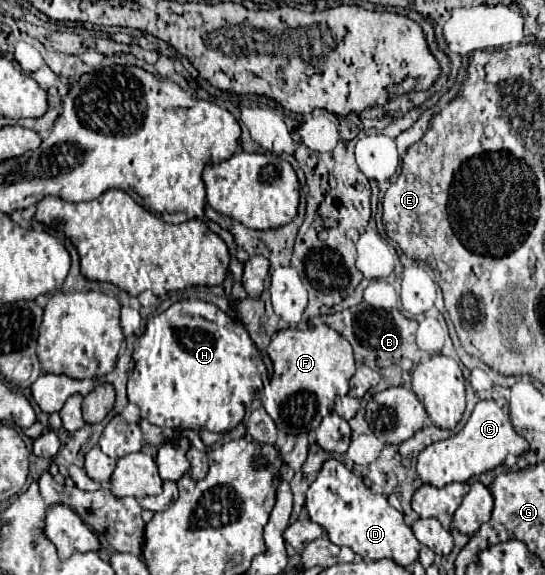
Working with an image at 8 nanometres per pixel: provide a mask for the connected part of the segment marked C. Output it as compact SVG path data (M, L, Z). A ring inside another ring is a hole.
M493 399L479 401L467 421L467 425L453 437L437 441L423 449L417 459L417 475L423 483L433 487L445 487L447 483L465 483L475 475L491 471L507 459L507 455L523 455L529 451L529 443L513 429L509 411L499 407Z

